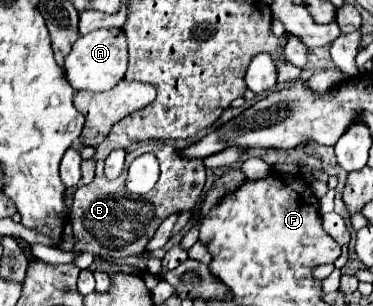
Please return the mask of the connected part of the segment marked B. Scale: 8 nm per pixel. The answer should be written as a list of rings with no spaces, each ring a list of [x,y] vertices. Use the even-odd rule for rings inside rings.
[[[142,143],[134,151],[126,155],[126,165],[124,171],[118,179],[108,181],[104,177],[104,161],[96,161],[96,177],[92,183],[78,187],[72,195],[72,209],[70,209],[70,219],[72,219],[72,229],[76,237],[76,249],[86,251],[98,257],[138,257],[146,263],[148,271],[160,275],[162,271],[162,261],[156,257],[146,257],[146,245],[148,239],[156,233],[158,225],[172,213],[182,213],[182,211],[196,211],[200,205],[200,195],[204,189],[204,163],[202,159],[184,159],[180,157],[178,149],[166,143]],[[142,153],[154,153],[158,163],[160,163],[160,179],[156,187],[146,193],[146,195],[132,195],[126,189],[126,167],[132,163]]]

